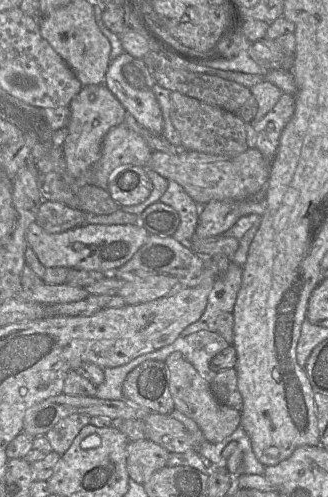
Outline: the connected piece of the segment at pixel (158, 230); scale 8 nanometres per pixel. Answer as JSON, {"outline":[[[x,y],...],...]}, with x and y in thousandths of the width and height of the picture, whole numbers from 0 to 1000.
{"outline":[[[488,404],[454,412],[427,433],[424,451],[454,471],[488,477],[524,475],[549,449],[540,425]]]}

